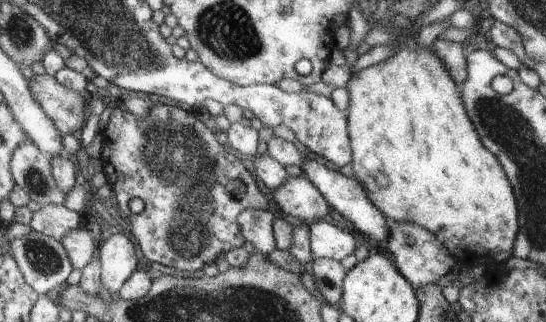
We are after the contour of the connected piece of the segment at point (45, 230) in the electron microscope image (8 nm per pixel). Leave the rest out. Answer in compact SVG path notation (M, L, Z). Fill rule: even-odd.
M45 204L38 211L32 212L29 225L33 232L60 240L69 230L81 224L85 216L63 206Z

